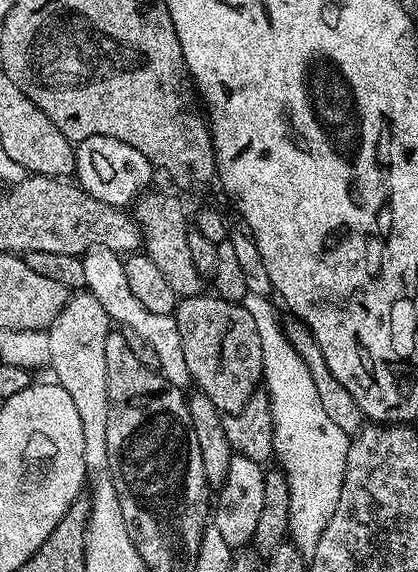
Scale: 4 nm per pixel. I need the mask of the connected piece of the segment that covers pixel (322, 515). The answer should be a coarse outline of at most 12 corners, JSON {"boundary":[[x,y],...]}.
{"boundary":[[247,293],[262,339],[288,537],[305,555],[338,507],[349,434],[276,318]]}

